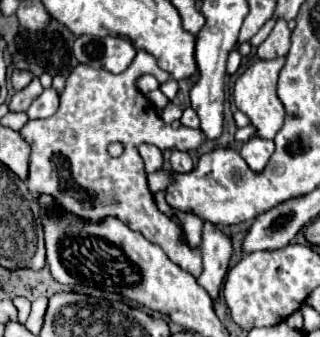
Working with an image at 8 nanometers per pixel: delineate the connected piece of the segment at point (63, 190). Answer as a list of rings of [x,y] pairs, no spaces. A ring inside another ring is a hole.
[[[138,50],[134,62],[122,74],[78,64],[66,78],[66,88],[60,92],[58,112],[44,120],[28,120],[20,130],[20,136],[32,150],[26,186],[34,198],[38,198],[40,192],[50,194],[58,206],[86,220],[100,220],[104,216],[120,218],[132,230],[142,232],[144,238],[162,246],[168,258],[182,270],[198,276],[202,272],[200,248],[190,250],[188,244],[180,244],[180,226],[156,208],[148,192],[144,162],[136,148],[146,142],[158,148],[194,150],[202,144],[204,132],[200,128],[174,130],[166,124],[152,102],[136,88],[140,74],[152,74],[162,80],[170,78],[144,50]],[[110,142],[124,144],[124,152],[118,158],[108,154]]]

